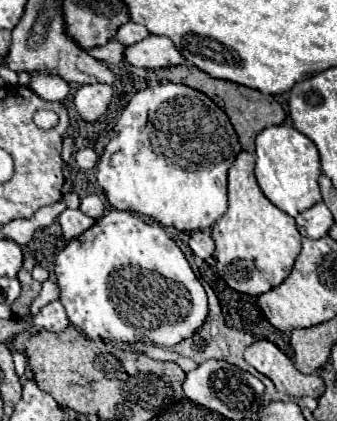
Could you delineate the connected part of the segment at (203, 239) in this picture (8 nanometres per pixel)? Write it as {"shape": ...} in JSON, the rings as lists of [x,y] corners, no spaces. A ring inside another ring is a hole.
{"shape":[[[192,232],[190,234],[190,244],[188,244],[190,248],[192,248],[192,252],[196,254],[196,256],[200,256],[200,258],[210,258],[212,256],[212,252],[214,252],[214,240],[212,240],[212,236],[210,236],[210,232]]]}

